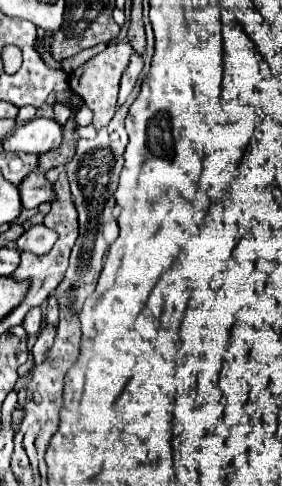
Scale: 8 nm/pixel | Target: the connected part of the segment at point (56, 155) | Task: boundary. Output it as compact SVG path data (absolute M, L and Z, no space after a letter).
M70 118L66 124L64 124L64 138L62 138L62 144L58 146L58 150L52 150L52 152L46 152L38 158L38 170L40 172L48 172L50 168L56 168L60 164L66 164L72 160L72 154L76 150L76 142L74 142L74 118Z

